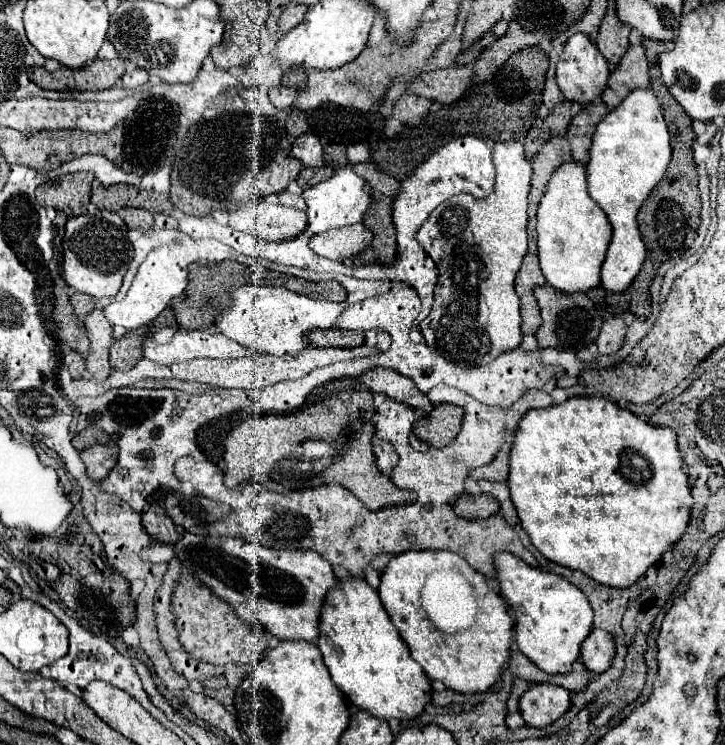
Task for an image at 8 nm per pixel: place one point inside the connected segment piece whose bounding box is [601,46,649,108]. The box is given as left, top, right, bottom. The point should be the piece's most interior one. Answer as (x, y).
(632, 72)

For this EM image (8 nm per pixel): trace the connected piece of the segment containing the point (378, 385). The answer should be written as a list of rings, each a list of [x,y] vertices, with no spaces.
[[[371,368],[363,372],[361,380],[371,392],[385,392],[393,400],[401,400],[413,408],[421,408],[425,414],[433,410],[433,404],[427,398],[427,394],[423,394],[411,378],[401,376],[399,372],[385,368]]]

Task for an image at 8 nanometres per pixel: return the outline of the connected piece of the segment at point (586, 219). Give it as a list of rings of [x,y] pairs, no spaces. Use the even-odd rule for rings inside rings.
[[[563,162],[553,172],[537,208],[537,240],[547,284],[561,292],[585,292],[599,284],[599,270],[611,240],[611,224],[607,214],[587,194],[585,166],[581,162]]]

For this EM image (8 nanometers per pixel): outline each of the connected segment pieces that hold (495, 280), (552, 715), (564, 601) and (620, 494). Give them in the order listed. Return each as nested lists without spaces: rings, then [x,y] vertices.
[[[519,140],[495,142],[493,164],[497,170],[495,190],[487,198],[475,196],[453,196],[435,208],[433,214],[423,222],[415,234],[417,242],[437,264],[437,286],[435,302],[419,328],[427,344],[437,348],[449,362],[469,368],[473,364],[489,364],[501,352],[513,350],[521,344],[521,316],[519,316],[519,298],[513,288],[517,268],[527,252],[527,194],[531,180],[531,164],[525,156],[525,148]]]
[[[531,684],[519,698],[519,712],[527,726],[543,728],[555,722],[569,708],[569,692],[555,684]]]
[[[505,550],[493,554],[493,566],[499,592],[507,600],[515,620],[517,648],[547,674],[569,672],[571,664],[579,658],[579,644],[591,632],[593,610],[589,608],[585,594],[563,576],[533,568]]]
[[[573,396],[573,398],[567,398],[563,404],[553,404],[549,408],[529,410],[521,418],[517,432],[515,432],[515,440],[513,440],[511,456],[509,456],[507,484],[511,488],[511,498],[513,498],[513,504],[517,508],[523,530],[531,538],[533,546],[547,560],[557,562],[557,564],[567,566],[567,568],[573,568],[573,570],[581,570],[585,576],[593,578],[595,582],[605,584],[605,586],[613,586],[613,588],[627,588],[629,584],[633,584],[635,580],[645,576],[647,568],[657,564],[663,558],[663,554],[681,538],[681,534],[685,532],[687,520],[689,520],[689,512],[693,508],[689,482],[687,482],[685,472],[681,470],[681,454],[677,450],[675,432],[671,432],[671,428],[653,426],[649,422],[643,422],[639,416],[635,416],[627,408],[621,408],[615,402],[601,398],[601,396],[593,396],[593,398]]]

